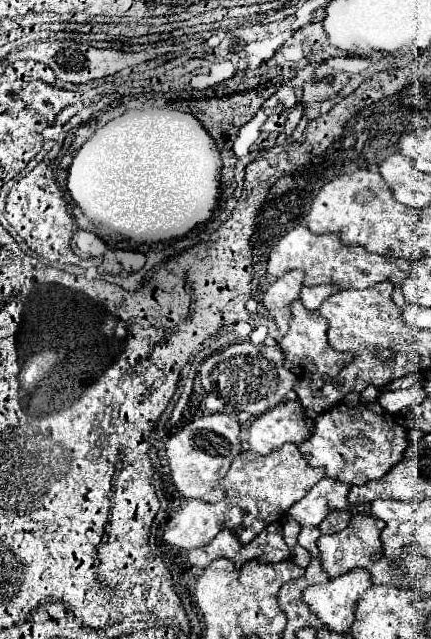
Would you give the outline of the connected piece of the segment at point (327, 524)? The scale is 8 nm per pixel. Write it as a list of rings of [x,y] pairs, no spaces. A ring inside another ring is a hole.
[[[330,511],[330,515],[326,515],[326,519],[318,527],[322,533],[336,533],[342,531],[348,521],[350,521],[348,511]]]

